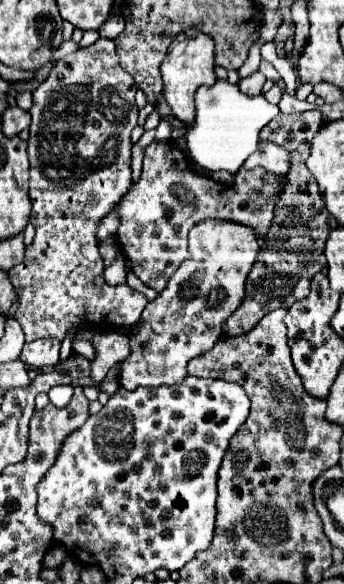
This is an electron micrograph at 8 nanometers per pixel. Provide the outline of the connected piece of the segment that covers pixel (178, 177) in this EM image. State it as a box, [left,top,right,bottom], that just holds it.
[114,142,284,292]

